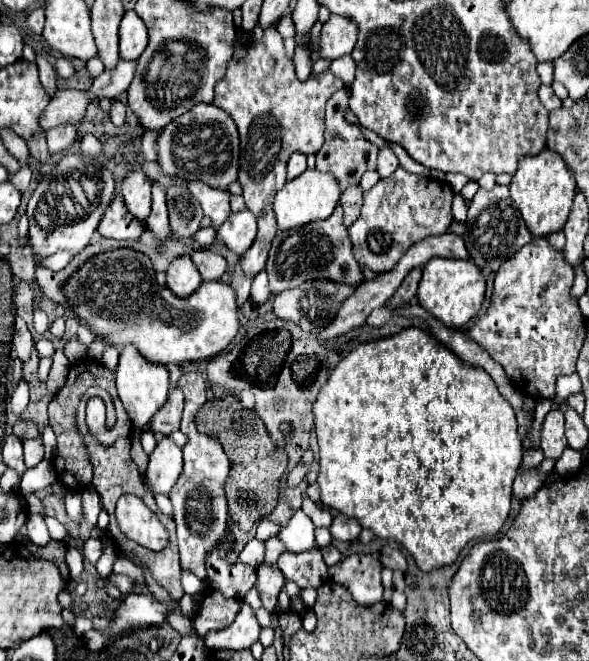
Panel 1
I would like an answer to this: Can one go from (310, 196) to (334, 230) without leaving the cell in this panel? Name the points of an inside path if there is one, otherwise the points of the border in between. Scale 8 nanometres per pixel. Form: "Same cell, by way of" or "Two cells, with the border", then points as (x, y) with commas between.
Two cells, with the border (279, 232), (286, 232), (294, 227), (323, 221), (332, 215), (336, 205), (339, 204)

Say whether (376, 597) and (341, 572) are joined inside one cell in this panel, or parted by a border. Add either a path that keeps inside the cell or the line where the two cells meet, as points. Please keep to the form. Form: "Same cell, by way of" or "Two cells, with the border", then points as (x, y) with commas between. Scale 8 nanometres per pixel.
Same cell, by way of (358, 586)

